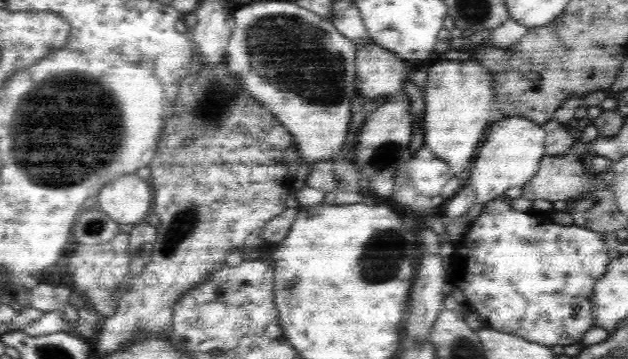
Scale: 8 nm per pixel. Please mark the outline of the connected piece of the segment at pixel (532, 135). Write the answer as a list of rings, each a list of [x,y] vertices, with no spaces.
[[[504,116],[499,121],[489,125],[478,154],[471,163],[470,177],[467,185],[475,191],[475,208],[467,211],[466,218],[469,227],[477,221],[483,207],[491,200],[499,198],[510,188],[523,187],[528,184],[539,171],[539,163],[546,156],[545,130],[541,125],[521,116]]]

